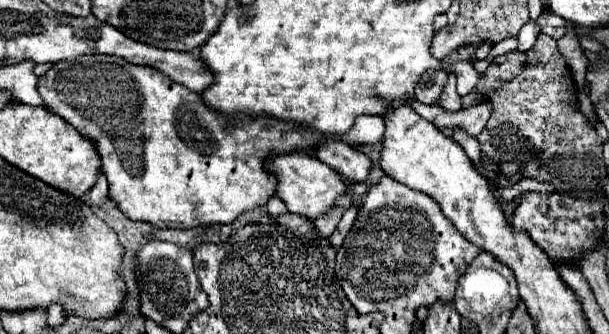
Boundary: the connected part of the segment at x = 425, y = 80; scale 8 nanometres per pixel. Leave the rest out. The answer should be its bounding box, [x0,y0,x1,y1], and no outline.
[414,70,448,104]

